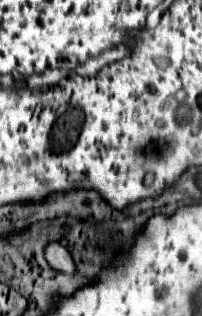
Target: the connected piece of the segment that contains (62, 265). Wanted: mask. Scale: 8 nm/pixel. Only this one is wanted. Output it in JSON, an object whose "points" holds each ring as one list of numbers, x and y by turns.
{"points":[[49,244,45,248,45,258,53,270,69,274,69,276,75,274,75,262,73,262,69,250,65,250,61,244]]}

